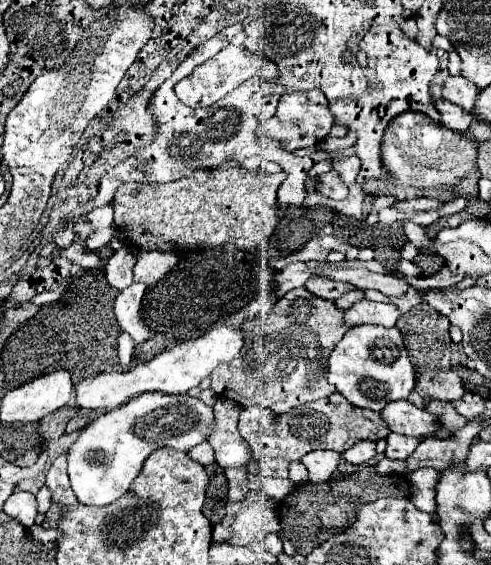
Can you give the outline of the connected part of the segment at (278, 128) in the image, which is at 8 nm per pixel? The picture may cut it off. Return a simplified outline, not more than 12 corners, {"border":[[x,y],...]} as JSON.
{"border":[[287,90],[265,134],[315,146],[335,120],[319,90]]}

